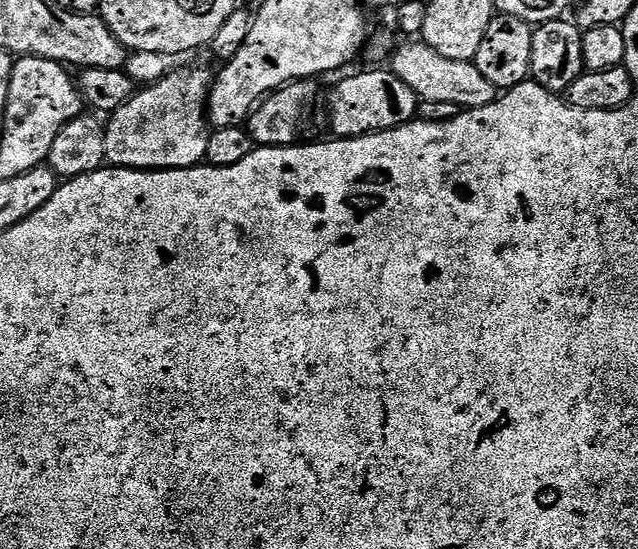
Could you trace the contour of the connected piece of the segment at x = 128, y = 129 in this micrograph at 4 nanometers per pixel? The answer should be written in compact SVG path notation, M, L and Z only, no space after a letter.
M192 67L184 72L171 74L155 84L136 92L135 97L110 114L105 125L107 135L107 160L121 169L193 169L208 160L211 148L209 139L209 98L213 86L213 73Z

